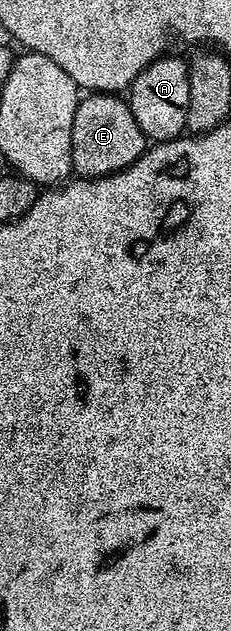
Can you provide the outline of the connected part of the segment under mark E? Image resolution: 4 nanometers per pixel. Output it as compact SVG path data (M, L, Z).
M97 92L80 99L71 127L71 167L76 177L94 178L125 170L148 147L147 136L137 126L130 103L122 95Z

